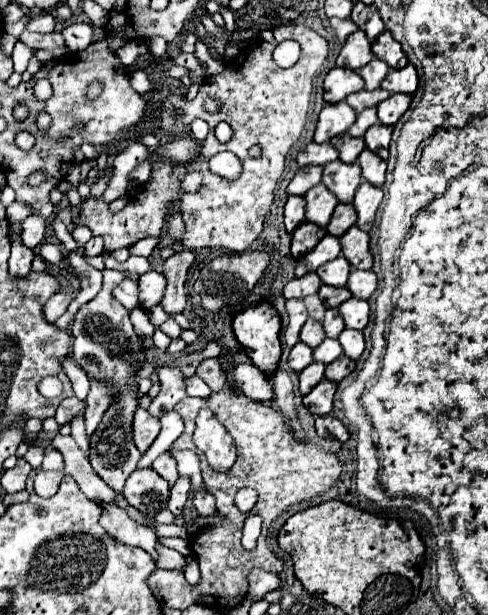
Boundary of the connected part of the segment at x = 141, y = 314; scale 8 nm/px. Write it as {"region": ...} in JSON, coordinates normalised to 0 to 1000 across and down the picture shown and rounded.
{"region":[[[277,499],[277,502],[273,502],[273,519],[268,519],[268,525],[273,525],[273,532],[277,532],[289,545],[297,545],[297,548],[314,548],[318,532],[309,528],[305,515],[297,512],[297,506],[293,506],[289,499]]]}

